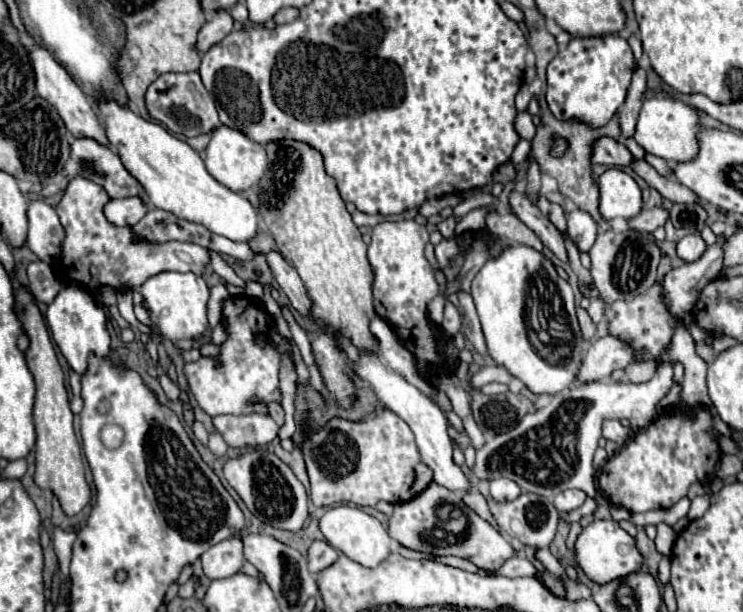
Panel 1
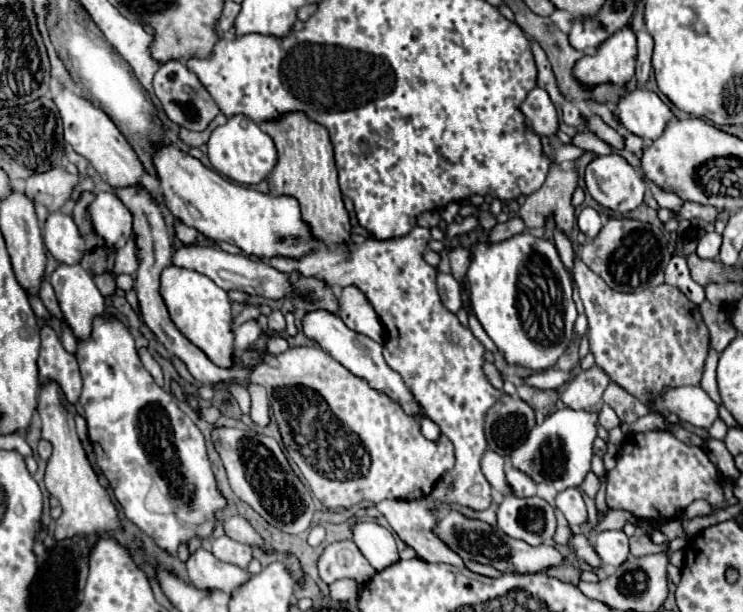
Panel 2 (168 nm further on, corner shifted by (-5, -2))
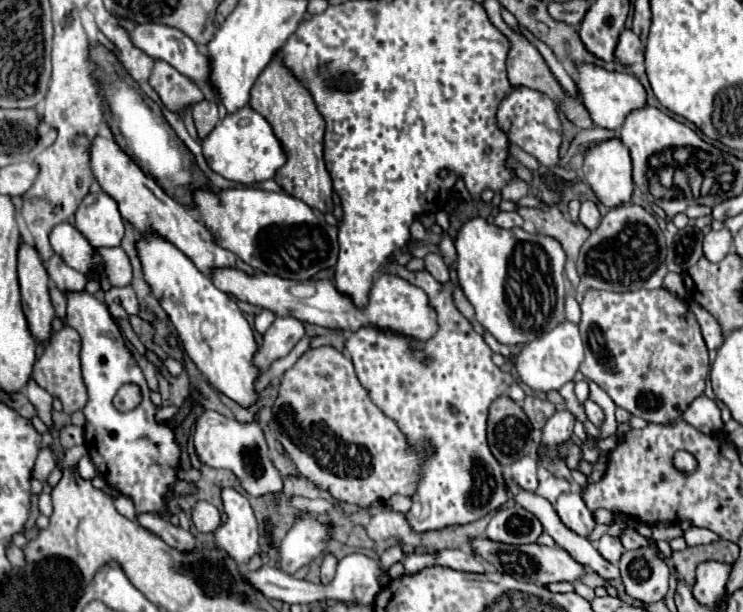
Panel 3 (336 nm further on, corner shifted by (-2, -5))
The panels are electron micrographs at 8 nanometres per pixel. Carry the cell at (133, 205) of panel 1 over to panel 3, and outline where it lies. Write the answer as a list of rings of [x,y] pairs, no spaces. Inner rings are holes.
[[[106,192],[88,194],[76,210],[74,224],[84,238],[94,246],[120,246],[124,238],[124,220],[118,204]]]

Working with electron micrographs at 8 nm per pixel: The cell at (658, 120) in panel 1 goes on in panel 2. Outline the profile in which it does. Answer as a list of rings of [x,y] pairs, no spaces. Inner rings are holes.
[[[637,87],[625,93],[615,103],[613,115],[621,127],[643,139],[657,139],[665,125],[673,119],[673,113],[657,97],[657,93],[645,87]]]

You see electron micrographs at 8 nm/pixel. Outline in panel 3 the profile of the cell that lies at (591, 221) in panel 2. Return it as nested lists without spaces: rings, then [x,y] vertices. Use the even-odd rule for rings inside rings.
[[[582,202],[582,206],[580,206],[580,224],[586,226],[590,232],[596,230],[596,226],[600,224],[600,212],[598,212],[594,202]]]

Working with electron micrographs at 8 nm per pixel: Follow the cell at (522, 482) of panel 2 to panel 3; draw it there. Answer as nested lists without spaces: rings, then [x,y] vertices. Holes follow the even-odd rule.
[[[524,456],[520,458],[520,462],[514,462],[510,466],[510,474],[512,474],[512,480],[528,490],[528,492],[534,492],[538,488],[538,478],[536,478],[536,460]]]

